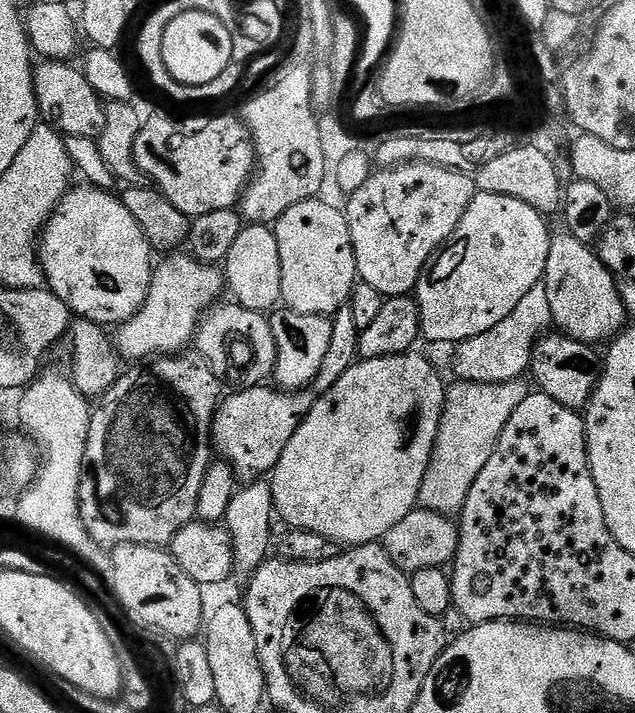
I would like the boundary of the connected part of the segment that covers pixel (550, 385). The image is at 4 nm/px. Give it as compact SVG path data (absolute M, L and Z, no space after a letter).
M545 334L536 342L532 352L532 362L530 365L530 376L536 379L535 387L539 391L546 393L554 402L562 402L562 406L583 410L588 406L588 400L592 392L596 389L596 383L600 381L602 371L602 360L598 355L597 349L590 344L584 344L580 340L571 340L570 337L563 334Z

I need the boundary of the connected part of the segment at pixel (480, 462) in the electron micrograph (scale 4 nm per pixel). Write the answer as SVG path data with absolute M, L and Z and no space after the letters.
M522 378L500 384L458 380L445 391L444 410L436 432L430 466L419 490L419 507L451 516L464 508L470 487L497 448L498 438L510 415L530 395L530 386L528 388L525 382Z

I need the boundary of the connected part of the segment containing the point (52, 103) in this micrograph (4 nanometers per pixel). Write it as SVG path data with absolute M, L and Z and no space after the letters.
M44 60L35 65L32 77L36 101L40 107L43 123L51 124L65 137L91 136L98 138L110 123L110 115L104 107L105 101L90 86L79 67L71 68L71 63L63 60Z

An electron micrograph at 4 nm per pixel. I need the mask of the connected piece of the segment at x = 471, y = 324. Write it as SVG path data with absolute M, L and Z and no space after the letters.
M477 191L470 206L466 206L466 214L462 214L462 222L458 222L448 243L440 249L430 266L420 273L416 283L414 299L420 308L423 339L457 346L493 329L498 322L509 317L518 302L544 279L546 258L552 245L548 224L544 220L547 220L545 213L518 198Z

